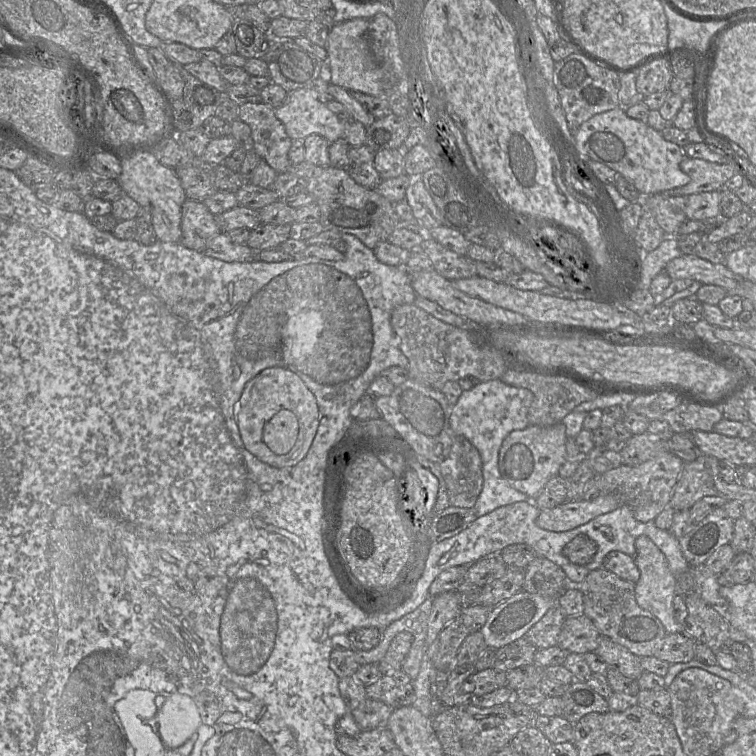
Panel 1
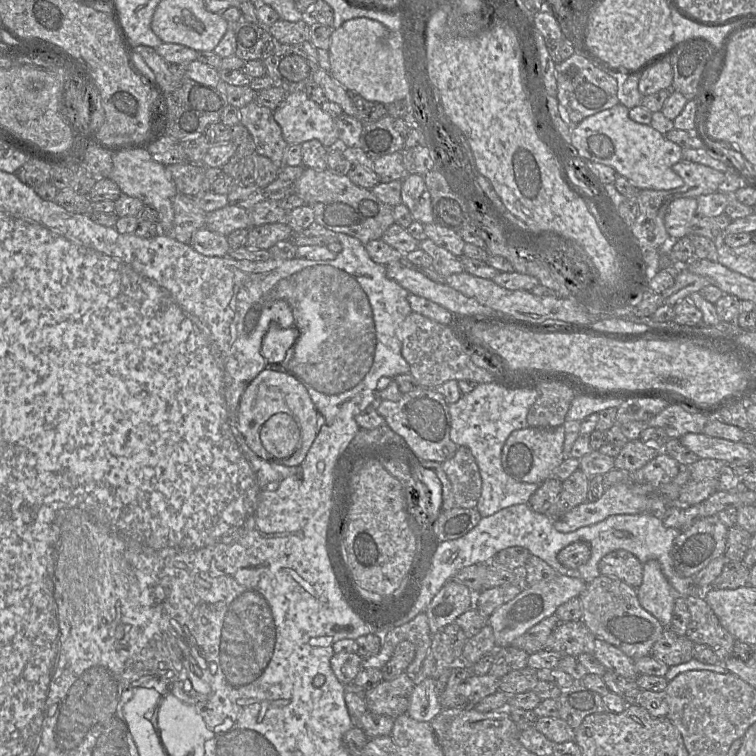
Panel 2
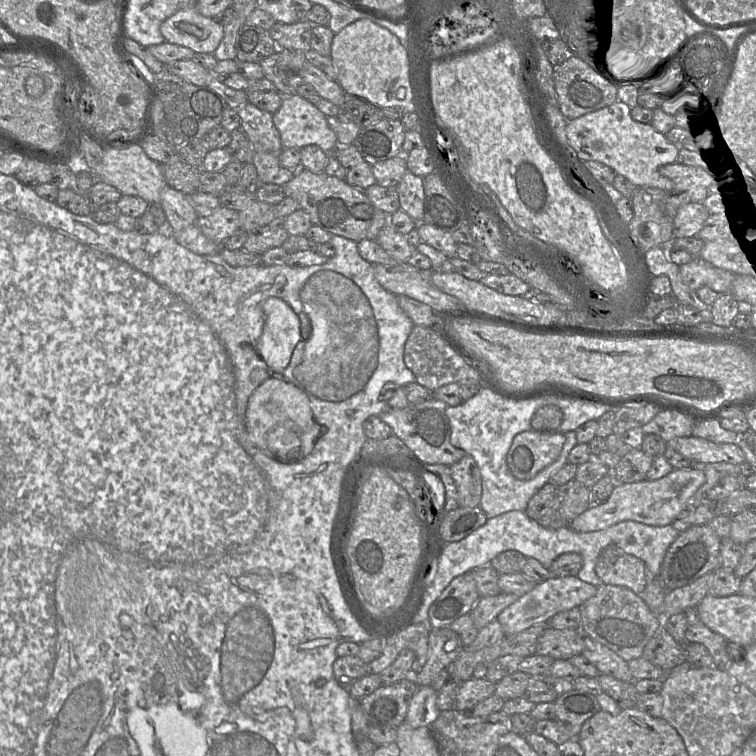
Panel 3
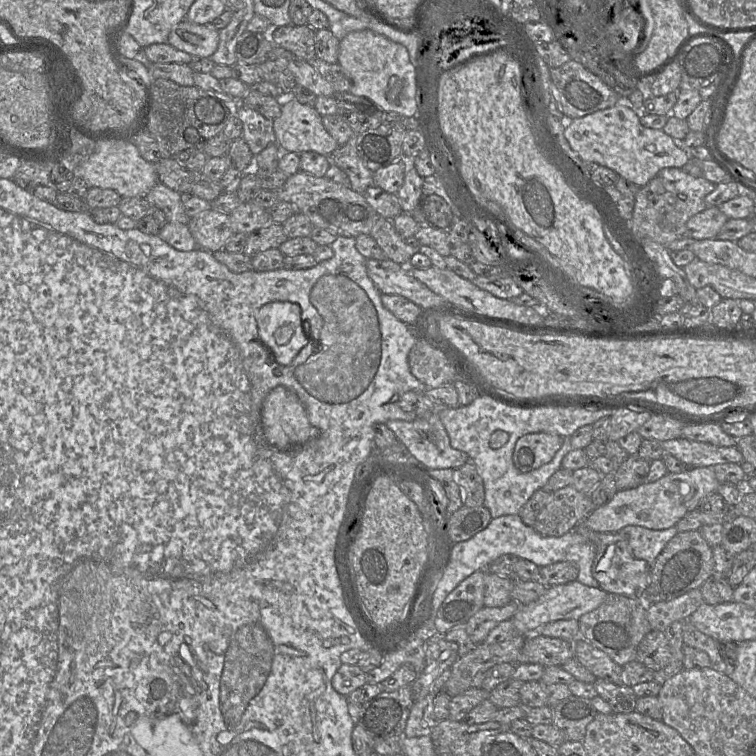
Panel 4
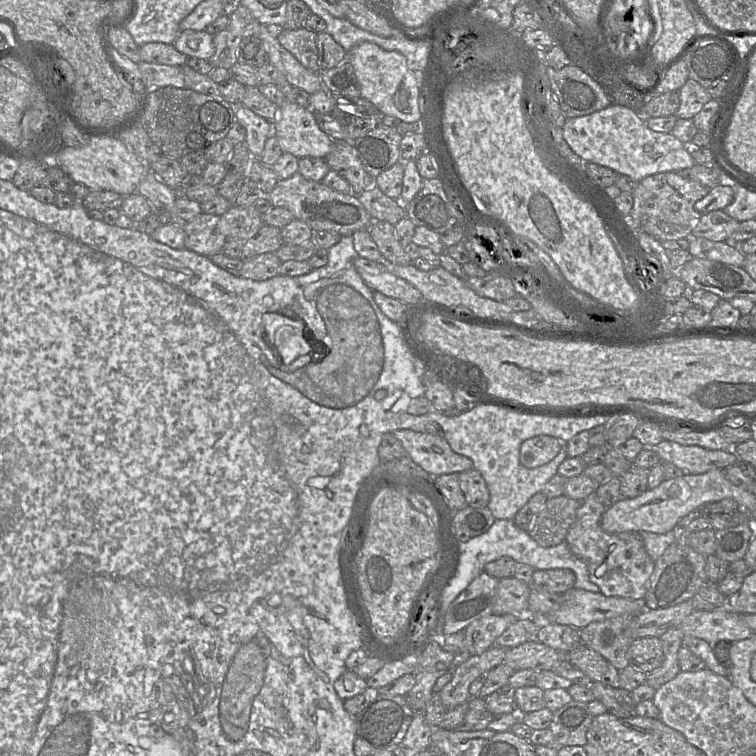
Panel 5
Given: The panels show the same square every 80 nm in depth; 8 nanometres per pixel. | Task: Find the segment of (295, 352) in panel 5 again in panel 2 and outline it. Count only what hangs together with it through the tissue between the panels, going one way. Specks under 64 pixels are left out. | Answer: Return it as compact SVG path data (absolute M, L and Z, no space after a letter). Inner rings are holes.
M271 324L263 338L261 353L269 364L280 364L297 340L298 331L295 325L284 328Z

